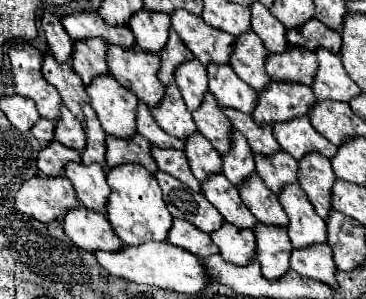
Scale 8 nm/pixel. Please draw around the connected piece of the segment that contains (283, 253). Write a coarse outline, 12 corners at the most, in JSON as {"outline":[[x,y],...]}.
{"outline":[[258,223],[256,261],[272,281],[290,269],[286,227]]}

